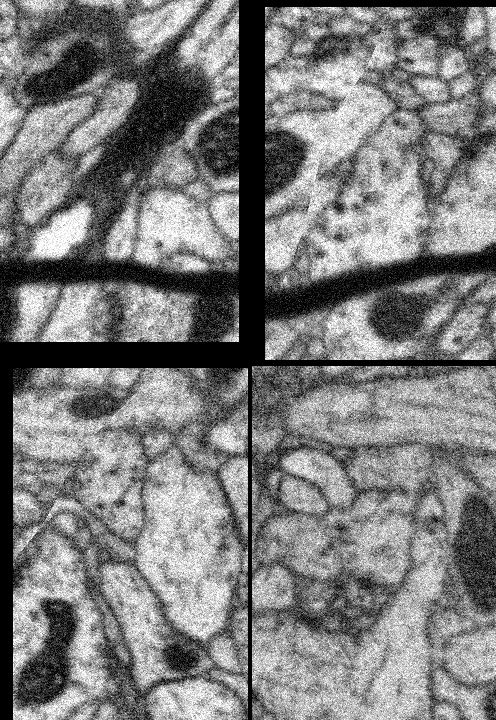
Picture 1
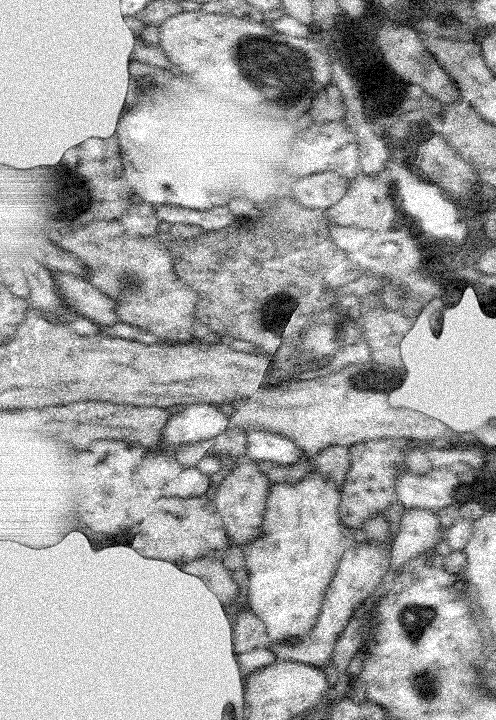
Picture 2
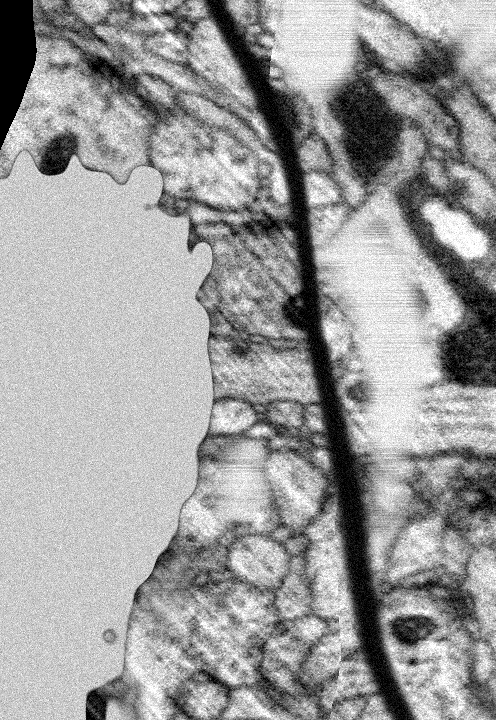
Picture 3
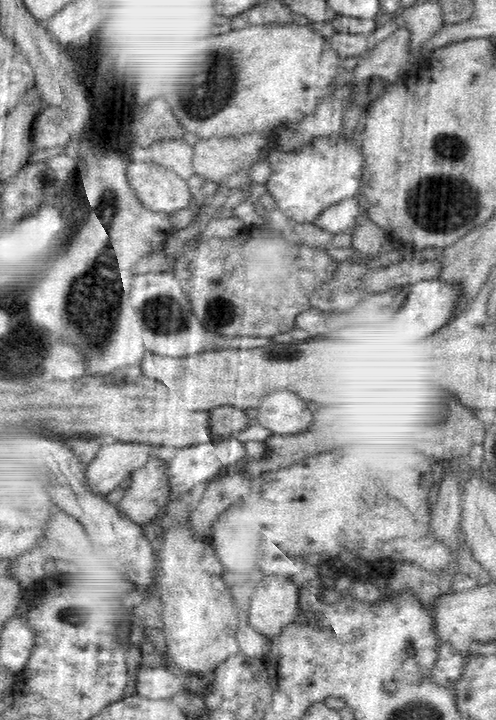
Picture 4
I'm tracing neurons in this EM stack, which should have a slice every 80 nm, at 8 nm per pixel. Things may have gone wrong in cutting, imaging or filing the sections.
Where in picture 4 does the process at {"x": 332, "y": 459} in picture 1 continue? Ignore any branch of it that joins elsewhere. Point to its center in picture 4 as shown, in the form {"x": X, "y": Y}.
{"x": 279, "y": 412}

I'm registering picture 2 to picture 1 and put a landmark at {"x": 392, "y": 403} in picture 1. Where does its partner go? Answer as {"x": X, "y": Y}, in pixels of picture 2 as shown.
{"x": 113, "y": 364}

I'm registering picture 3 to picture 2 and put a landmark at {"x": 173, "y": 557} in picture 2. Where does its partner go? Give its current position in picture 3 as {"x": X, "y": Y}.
{"x": 213, "y": 525}

